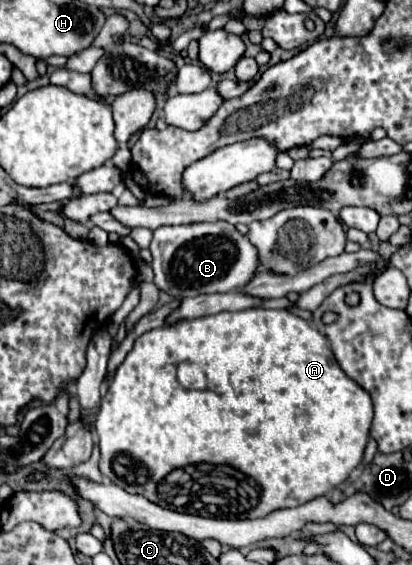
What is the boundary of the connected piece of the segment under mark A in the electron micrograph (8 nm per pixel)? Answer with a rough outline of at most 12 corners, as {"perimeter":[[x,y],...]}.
{"perimeter":[[289,310],[135,340],[99,470],[263,518],[343,484],[373,402]]}

